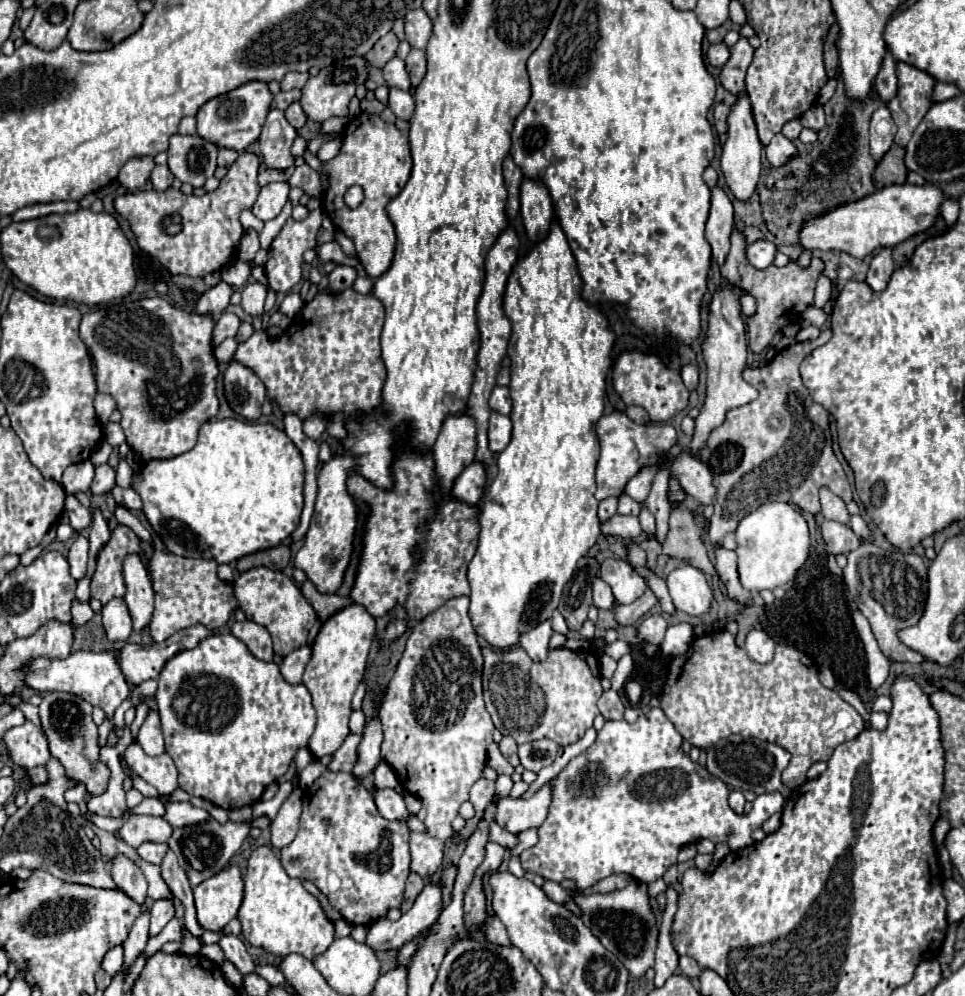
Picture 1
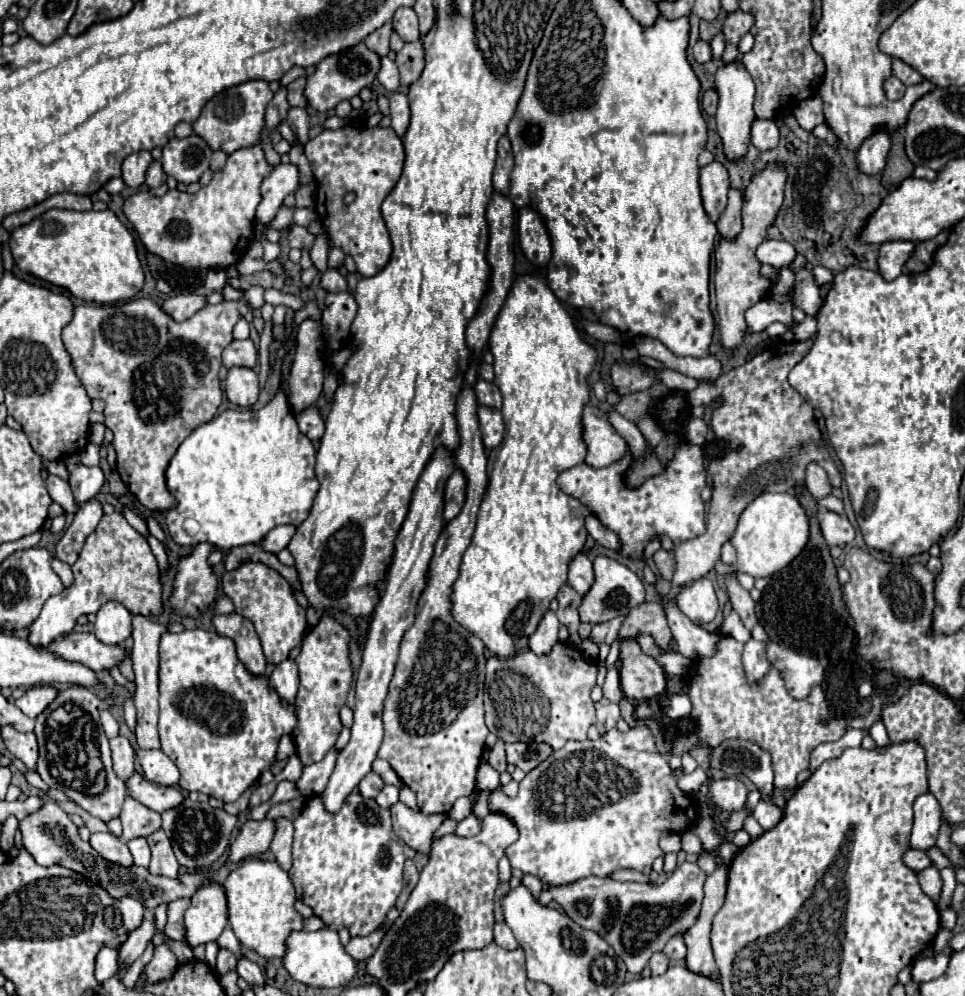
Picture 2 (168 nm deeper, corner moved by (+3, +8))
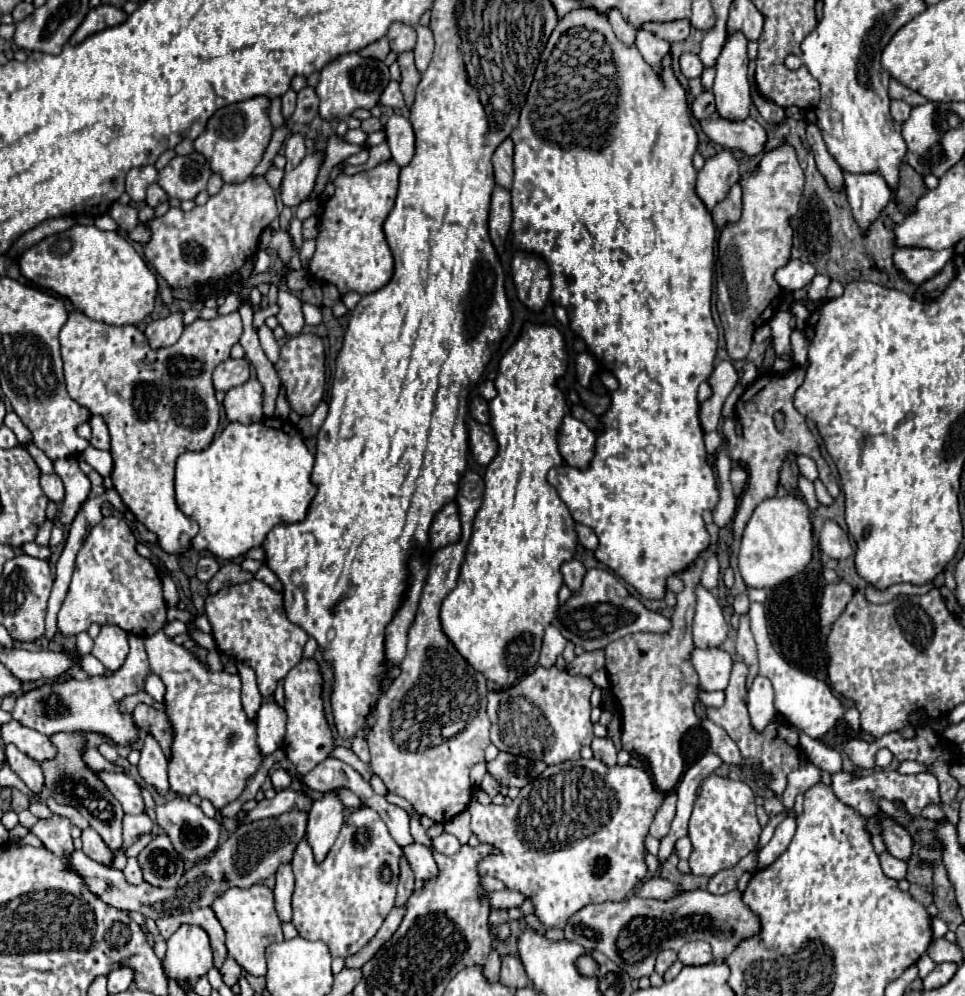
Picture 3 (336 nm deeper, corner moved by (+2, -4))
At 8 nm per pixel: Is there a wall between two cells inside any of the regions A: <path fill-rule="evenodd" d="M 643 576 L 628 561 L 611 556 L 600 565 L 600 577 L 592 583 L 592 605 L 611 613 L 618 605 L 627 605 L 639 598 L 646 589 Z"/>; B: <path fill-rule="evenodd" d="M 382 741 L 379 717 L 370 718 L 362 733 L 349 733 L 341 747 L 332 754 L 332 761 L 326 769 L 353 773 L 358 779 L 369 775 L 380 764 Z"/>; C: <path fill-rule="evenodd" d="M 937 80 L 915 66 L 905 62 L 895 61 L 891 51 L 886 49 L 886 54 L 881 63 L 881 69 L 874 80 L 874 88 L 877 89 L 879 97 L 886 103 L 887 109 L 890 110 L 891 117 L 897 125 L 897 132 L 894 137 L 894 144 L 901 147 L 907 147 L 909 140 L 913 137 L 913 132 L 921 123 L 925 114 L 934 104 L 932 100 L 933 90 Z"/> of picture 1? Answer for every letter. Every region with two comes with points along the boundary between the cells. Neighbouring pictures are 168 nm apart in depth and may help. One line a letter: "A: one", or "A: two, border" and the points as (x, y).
A: two, border (599, 577), (610, 587), (614, 600), (618, 604)
B: two, border (362, 733), (358, 743), (358, 760), (354, 764), (352, 772)
C: two, border (896, 61), (896, 92), (886, 103)

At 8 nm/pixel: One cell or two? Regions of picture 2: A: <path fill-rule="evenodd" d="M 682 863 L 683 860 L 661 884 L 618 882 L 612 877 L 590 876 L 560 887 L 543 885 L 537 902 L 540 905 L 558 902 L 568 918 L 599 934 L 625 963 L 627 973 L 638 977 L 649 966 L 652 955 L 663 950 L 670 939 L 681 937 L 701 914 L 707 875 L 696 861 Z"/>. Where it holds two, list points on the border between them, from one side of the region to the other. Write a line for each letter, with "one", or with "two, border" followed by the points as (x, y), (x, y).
A: one

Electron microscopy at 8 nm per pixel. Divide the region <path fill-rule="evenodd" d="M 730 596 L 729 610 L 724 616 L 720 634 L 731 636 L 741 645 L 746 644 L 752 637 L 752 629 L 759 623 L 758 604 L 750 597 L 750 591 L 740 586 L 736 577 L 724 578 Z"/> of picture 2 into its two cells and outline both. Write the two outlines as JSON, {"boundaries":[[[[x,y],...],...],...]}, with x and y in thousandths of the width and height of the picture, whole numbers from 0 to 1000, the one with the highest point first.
{"boundaries":[[[[763,579],[750,580],[749,585],[752,585],[754,598],[756,598],[756,604],[759,604],[755,610],[762,612],[767,617],[773,632],[779,634],[783,626],[788,624],[785,619],[785,606],[777,599],[777,593],[767,588]]],[[[755,611],[749,622],[749,628],[747,628],[748,630],[745,633],[746,637],[758,639],[758,641],[764,643],[768,648],[773,647],[779,640],[778,634],[773,632],[767,617],[764,616],[762,612]]]]}

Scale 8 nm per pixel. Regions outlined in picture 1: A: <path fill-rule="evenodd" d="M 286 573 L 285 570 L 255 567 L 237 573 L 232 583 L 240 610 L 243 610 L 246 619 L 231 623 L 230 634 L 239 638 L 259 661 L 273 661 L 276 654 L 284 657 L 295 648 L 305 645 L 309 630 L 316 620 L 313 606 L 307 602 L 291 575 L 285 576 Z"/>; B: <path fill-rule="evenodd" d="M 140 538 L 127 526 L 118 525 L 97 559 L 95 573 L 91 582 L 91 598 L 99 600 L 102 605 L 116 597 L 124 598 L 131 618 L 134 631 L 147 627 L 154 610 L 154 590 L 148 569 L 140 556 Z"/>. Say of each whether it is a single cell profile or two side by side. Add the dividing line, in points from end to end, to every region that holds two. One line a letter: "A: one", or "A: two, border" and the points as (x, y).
A: two, border (246, 619), (255, 621), (266, 629), (270, 635), (272, 649), (275, 654)
B: two, border (137, 554), (131, 552), (122, 561), (121, 573), (125, 589), (122, 596)

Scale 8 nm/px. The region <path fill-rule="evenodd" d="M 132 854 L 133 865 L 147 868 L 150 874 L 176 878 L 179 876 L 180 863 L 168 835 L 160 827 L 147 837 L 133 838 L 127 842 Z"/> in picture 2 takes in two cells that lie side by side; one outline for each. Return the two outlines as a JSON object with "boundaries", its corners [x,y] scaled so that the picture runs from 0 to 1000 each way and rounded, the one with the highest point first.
{"boundaries":[[[[166,830],[151,840],[156,856],[156,863],[152,872],[155,878],[182,882],[185,880],[187,866],[180,858],[180,852],[175,845],[174,838]]],[[[151,840],[138,841],[132,845],[137,857],[138,868],[152,871],[156,863],[156,856]]]]}

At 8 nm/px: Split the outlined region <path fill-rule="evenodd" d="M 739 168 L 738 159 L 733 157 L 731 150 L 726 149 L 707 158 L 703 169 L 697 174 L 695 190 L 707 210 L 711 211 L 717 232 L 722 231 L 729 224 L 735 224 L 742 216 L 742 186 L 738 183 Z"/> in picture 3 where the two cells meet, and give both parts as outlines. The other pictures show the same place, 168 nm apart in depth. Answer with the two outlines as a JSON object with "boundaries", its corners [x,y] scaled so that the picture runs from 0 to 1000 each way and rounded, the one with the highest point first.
{"boundaries":[[[[754,150],[731,161],[728,170],[722,175],[720,191],[733,211],[739,212],[751,200],[758,187],[765,184],[766,169],[765,160]]],[[[762,184],[739,212],[737,212],[740,227],[743,233],[748,232],[751,227],[762,225],[769,217],[769,187]]]]}

